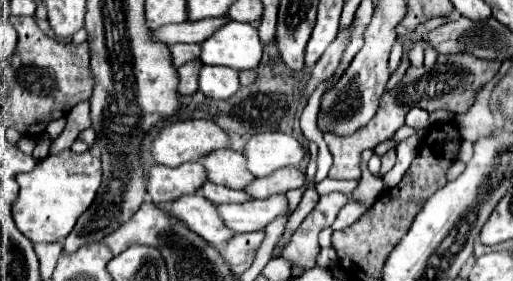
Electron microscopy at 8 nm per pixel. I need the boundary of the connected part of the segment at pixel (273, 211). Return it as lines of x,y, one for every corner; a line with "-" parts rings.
271,196
267,200
251,200
243,204
219,204
219,216
235,232
265,230
279,216
289,216
289,202
285,196

